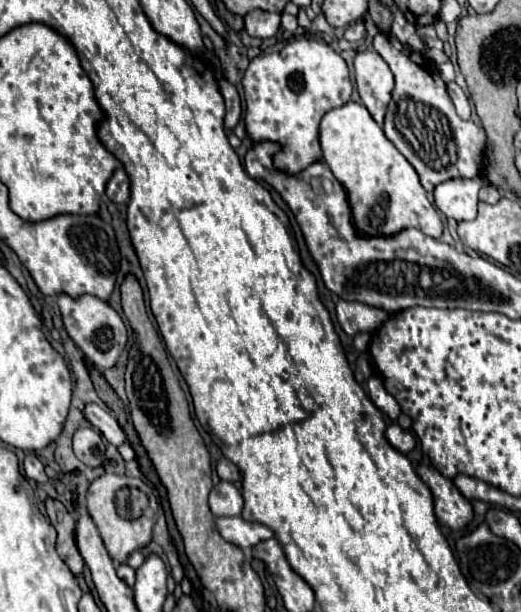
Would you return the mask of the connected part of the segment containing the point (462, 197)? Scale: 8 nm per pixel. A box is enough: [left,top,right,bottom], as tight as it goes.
[433,178,483,222]

